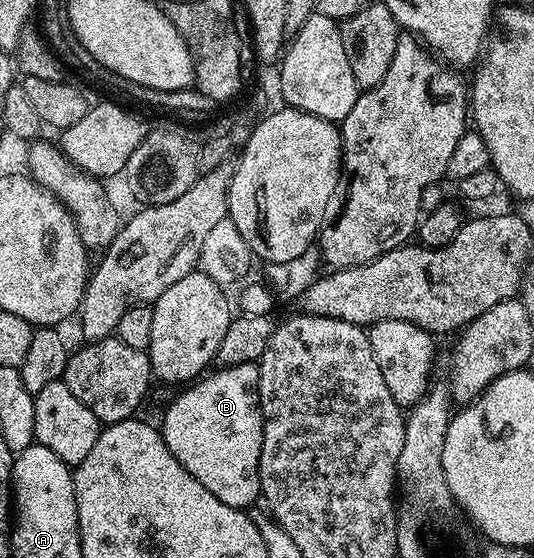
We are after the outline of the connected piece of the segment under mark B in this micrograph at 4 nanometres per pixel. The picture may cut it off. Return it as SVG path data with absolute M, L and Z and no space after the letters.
M237 364L227 368L219 367L218 372L211 371L203 375L197 382L183 387L182 392L166 408L162 416L160 431L168 450L204 486L204 490L212 490L220 502L233 508L249 509L250 503L259 499L262 487L260 486L260 454L264 442L262 429L262 407L260 406L260 374L258 364Z

